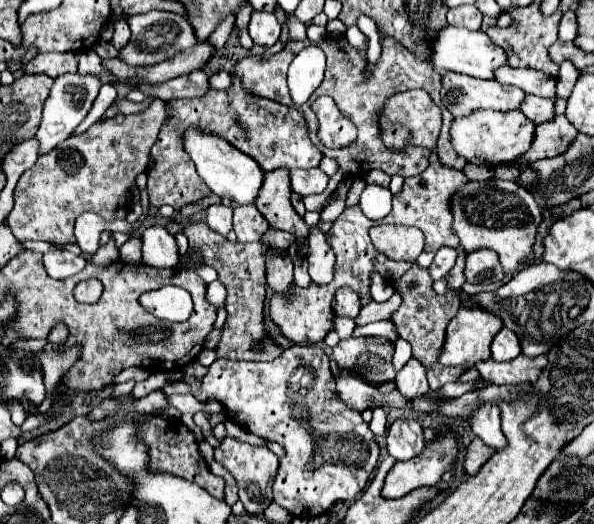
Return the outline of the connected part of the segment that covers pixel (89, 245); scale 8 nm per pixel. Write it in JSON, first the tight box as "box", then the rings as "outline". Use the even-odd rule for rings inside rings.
{"box":[75,212,135,254],"outline":[[[83,212],[77,222],[75,222],[75,236],[77,244],[83,252],[95,254],[99,248],[99,234],[101,232],[123,232],[123,234],[133,234],[135,224],[127,220],[115,220],[115,222],[105,222],[93,212]]]}

